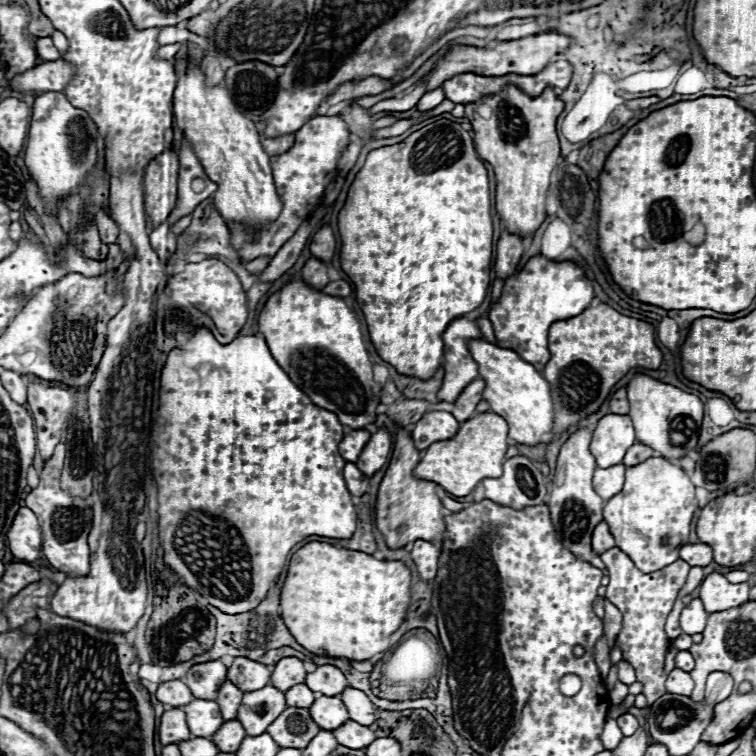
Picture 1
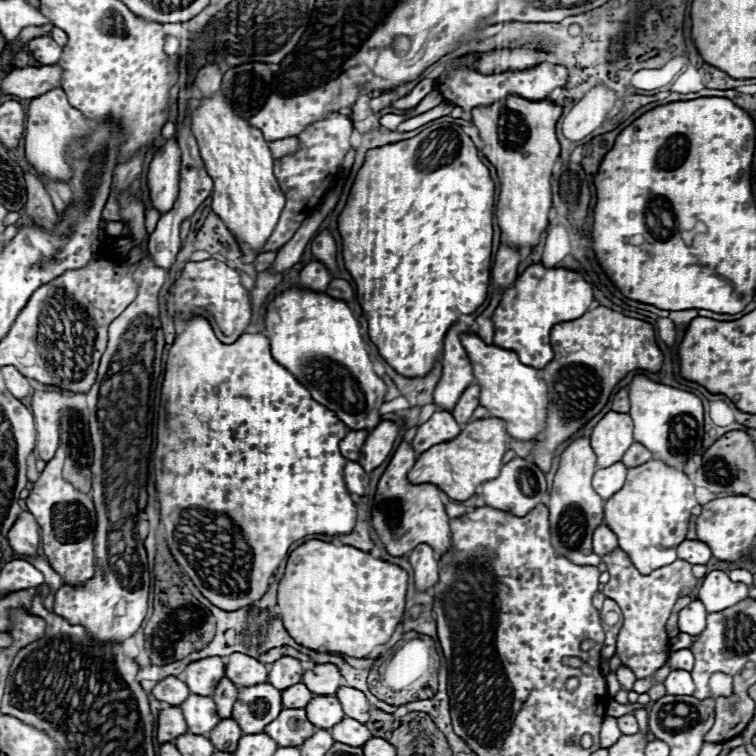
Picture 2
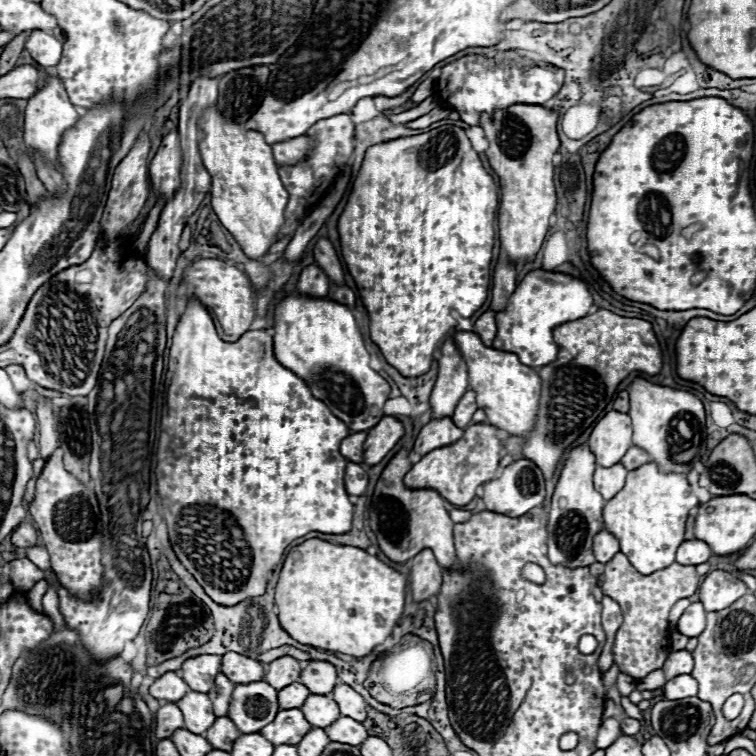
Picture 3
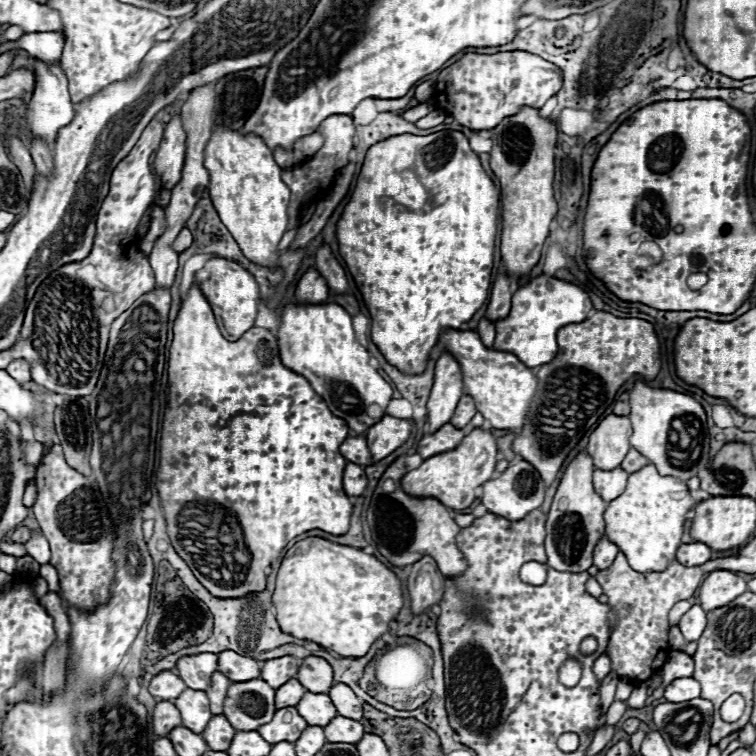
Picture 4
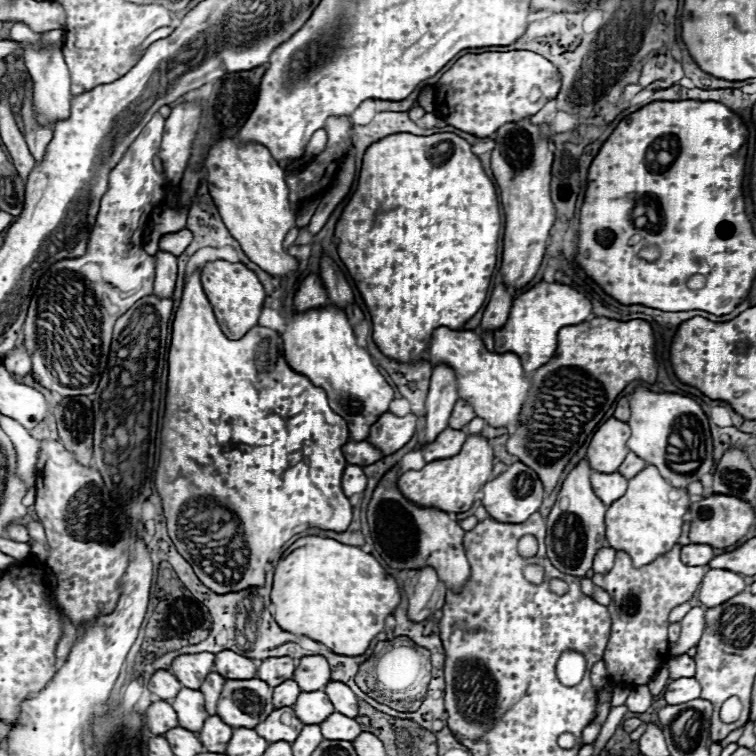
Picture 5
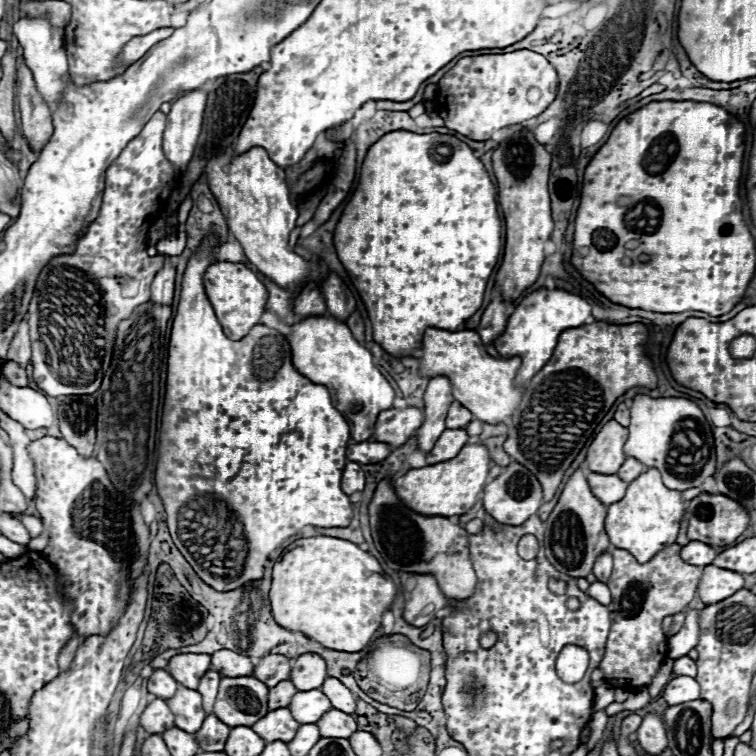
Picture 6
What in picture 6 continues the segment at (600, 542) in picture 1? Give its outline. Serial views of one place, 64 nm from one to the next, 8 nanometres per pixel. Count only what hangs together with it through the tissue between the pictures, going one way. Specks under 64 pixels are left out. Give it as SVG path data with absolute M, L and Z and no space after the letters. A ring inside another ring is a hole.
M602 552L602 554L596 558L596 562L594 562L594 576L596 576L600 582L604 582L604 580L608 580L610 572L612 572L612 554L610 554L610 552Z

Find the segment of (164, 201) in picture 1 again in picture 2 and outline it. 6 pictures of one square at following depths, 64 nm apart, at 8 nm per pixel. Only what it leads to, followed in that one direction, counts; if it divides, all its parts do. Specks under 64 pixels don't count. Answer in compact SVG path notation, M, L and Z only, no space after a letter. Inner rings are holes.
M168 140L152 158L146 174L146 186L150 192L152 208L166 214L178 198L178 172L180 172L180 150L176 140Z

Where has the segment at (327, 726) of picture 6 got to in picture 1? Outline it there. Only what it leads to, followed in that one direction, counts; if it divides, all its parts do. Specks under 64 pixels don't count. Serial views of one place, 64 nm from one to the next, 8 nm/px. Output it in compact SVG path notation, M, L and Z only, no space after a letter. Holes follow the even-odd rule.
M348 720L348 724L342 724L340 728L336 728L334 736L336 736L340 746L346 746L352 750L368 748L368 744L372 744L376 740L374 732L368 726L356 724L354 720Z

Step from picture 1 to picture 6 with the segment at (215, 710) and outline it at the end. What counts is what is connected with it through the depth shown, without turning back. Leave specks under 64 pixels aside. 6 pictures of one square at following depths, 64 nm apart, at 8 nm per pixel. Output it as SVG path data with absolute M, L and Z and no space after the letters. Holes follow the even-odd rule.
M180 686L176 696L172 696L168 700L168 706L172 708L172 712L176 716L176 728L186 730L190 734L200 730L200 726L206 718L206 712L202 710L202 696L196 690Z

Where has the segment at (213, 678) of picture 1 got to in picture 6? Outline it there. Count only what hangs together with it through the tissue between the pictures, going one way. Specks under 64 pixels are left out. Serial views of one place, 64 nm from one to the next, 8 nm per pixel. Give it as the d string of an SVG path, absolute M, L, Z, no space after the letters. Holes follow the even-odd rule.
M178 654L170 660L166 666L166 672L174 676L176 682L180 682L186 688L196 688L200 682L200 676L208 672L210 668L210 654Z

